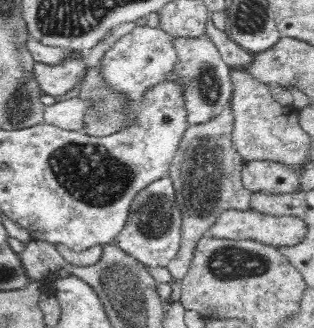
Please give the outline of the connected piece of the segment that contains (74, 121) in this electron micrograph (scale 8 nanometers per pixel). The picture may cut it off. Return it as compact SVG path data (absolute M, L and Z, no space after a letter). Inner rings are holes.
M76 98L63 100L47 106L44 111L44 122L63 130L79 131L84 128L84 114L93 108L91 101Z

